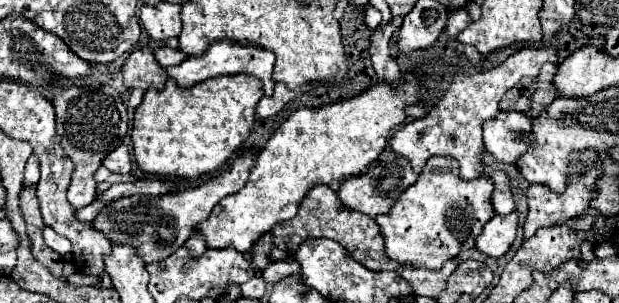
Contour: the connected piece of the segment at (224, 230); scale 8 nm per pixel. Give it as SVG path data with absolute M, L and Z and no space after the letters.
M406 75L406 83L396 87L376 83L348 101L294 111L256 157L246 185L238 193L226 195L212 209L210 217L196 225L194 233L204 237L208 249L234 247L240 253L250 251L262 233L272 231L276 223L296 217L302 199L312 187L362 175L386 147L390 131L406 119L406 105L416 101L420 101L420 85L412 75Z

